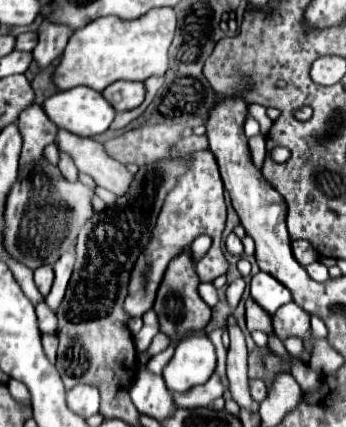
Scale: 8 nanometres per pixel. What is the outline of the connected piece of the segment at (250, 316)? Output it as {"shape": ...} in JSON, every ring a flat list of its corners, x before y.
{"shape":[[250,297,246,299,246,326,250,332,261,330,266,331,268,335,272,329,270,317,266,317,266,313,262,313,262,309,258,309,258,305,254,305,254,301]]}

